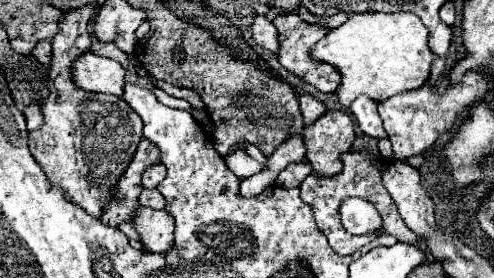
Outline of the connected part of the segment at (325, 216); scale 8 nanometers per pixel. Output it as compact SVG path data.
M349 151L341 154L340 159L343 163L342 172L336 174L336 176L316 176L314 172L310 176L304 178L304 182L300 184L300 198L304 200L304 204L308 204L314 212L314 218L316 218L316 224L318 228L326 234L332 250L336 250L340 256L348 256L348 254L354 254L356 250L360 250L364 244L368 244L374 236L372 234L366 234L366 236L352 236L348 234L342 224L340 224L340 216L338 216L338 208L340 208L340 202L348 196L360 196L368 202L372 202L376 206L376 210L380 212L382 220L384 220L384 232L396 236L400 242L408 242L408 244L414 244L414 242L420 242L420 238L416 234L410 232L410 228L404 224L404 220L400 218L394 202L390 200L388 196L388 190L382 186L382 178L380 178L380 160L374 160L368 152L353 152Z

